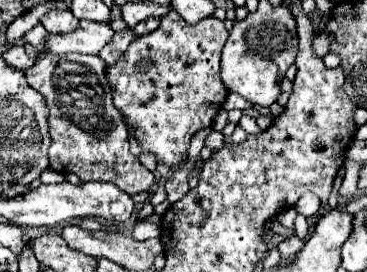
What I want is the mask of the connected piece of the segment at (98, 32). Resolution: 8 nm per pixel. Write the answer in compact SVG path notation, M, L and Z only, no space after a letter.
M79 20L79 26L71 34L49 34L47 48L53 54L77 52L77 54L99 54L101 48L113 38L113 30L107 24Z

